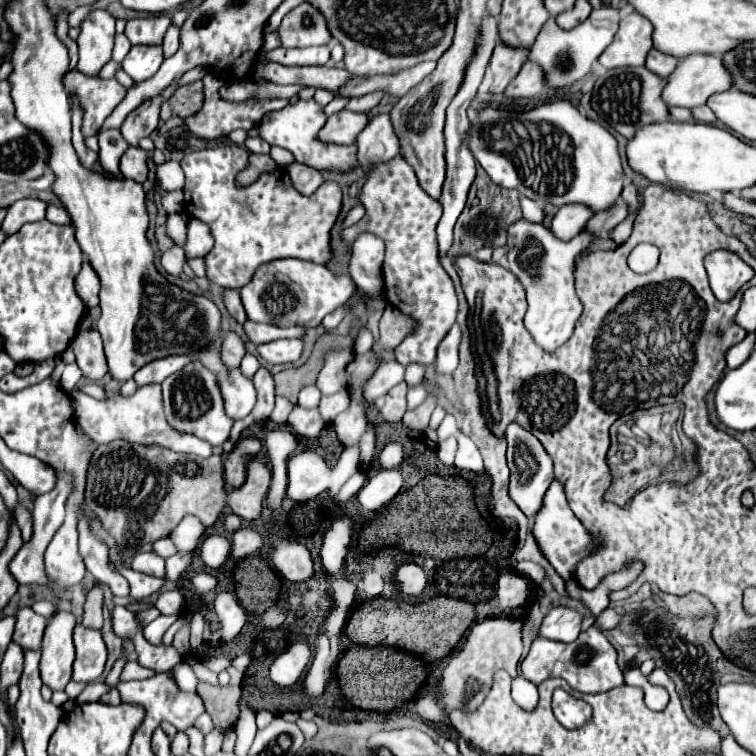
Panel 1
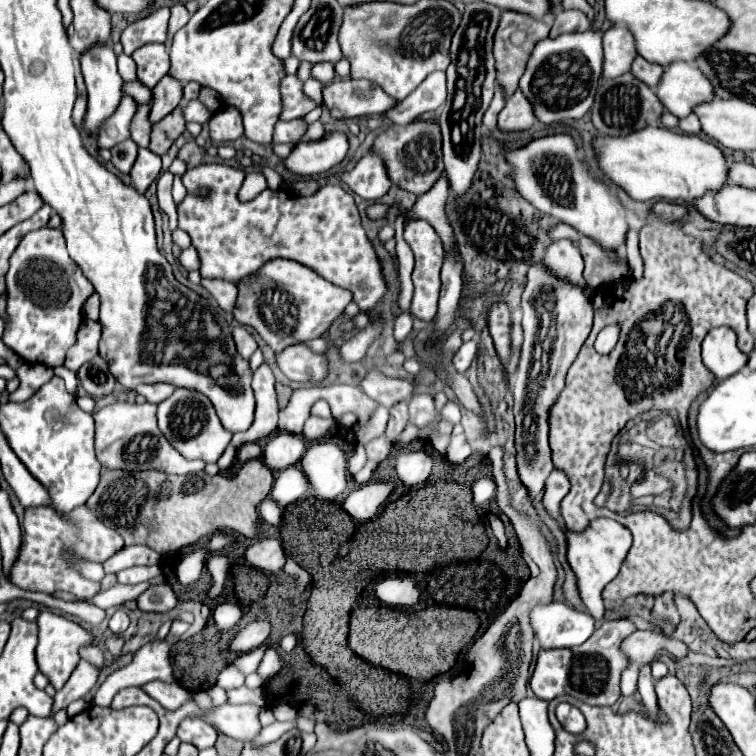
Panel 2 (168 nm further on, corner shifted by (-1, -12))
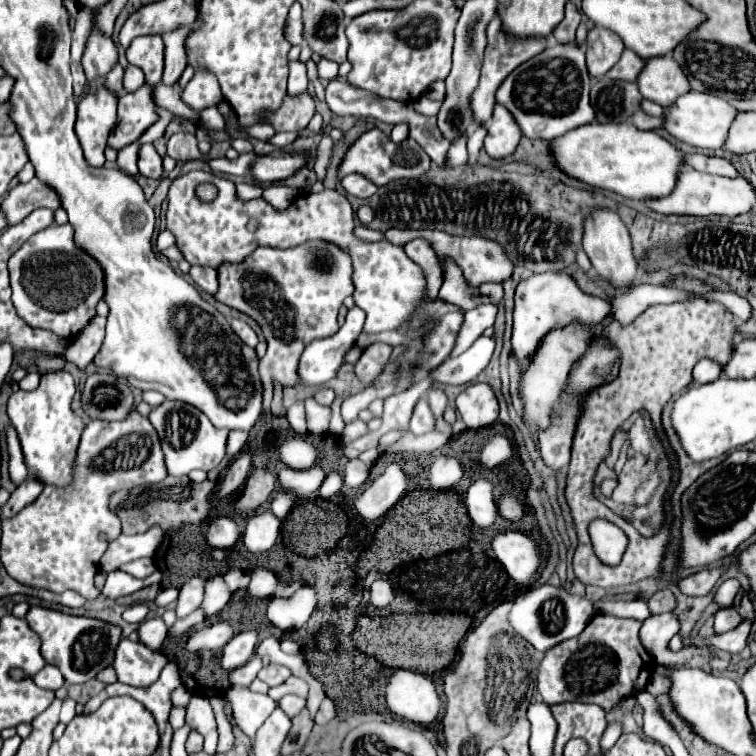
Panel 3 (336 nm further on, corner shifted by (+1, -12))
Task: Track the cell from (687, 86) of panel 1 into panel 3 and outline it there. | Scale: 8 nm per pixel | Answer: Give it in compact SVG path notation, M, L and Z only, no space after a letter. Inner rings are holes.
M658 56L646 62L646 68L638 76L638 88L646 100L668 108L690 92L690 82L672 56Z

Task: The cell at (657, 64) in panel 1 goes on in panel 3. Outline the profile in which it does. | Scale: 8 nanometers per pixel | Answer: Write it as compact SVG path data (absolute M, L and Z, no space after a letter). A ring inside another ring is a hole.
M624 50L624 54L622 54L622 58L620 58L620 62L608 72L608 76L612 78L612 80L630 80L630 82L636 82L638 80L638 74L642 72L642 68L644 68L644 60L642 58L638 58L632 50Z

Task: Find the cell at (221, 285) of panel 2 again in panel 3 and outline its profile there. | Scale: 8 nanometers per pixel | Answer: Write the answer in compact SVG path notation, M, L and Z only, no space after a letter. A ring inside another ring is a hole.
M192 266L190 278L208 294L218 292L218 272L214 268L204 268L204 266Z

